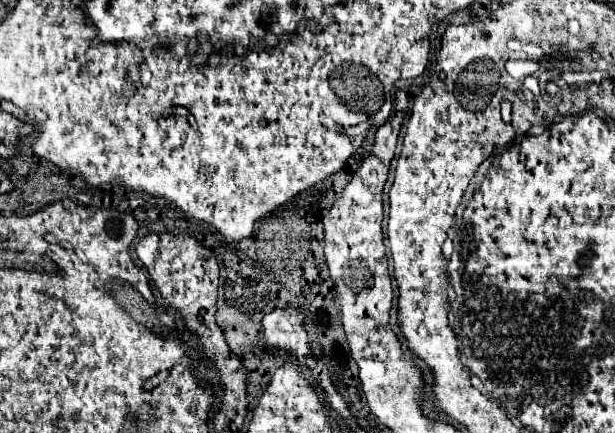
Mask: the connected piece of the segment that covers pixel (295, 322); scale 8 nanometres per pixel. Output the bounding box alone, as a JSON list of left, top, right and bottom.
[263,306,311,356]

